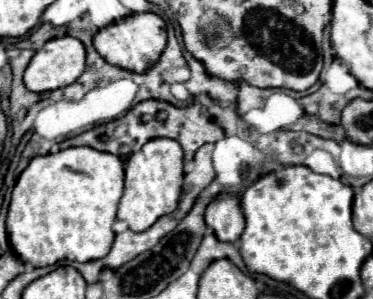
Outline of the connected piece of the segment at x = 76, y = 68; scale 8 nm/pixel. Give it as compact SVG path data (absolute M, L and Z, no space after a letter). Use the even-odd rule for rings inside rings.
M62 36L48 40L30 60L24 84L32 92L66 88L84 72L86 52L78 38Z

